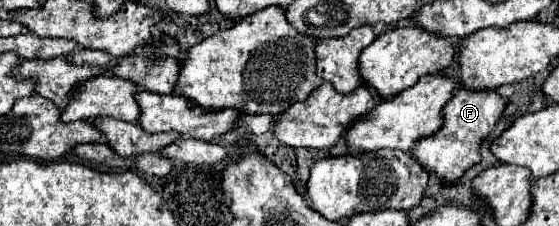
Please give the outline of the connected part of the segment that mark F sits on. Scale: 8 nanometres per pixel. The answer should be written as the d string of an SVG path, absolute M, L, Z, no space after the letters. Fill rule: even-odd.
M459 86L451 98L451 102L443 108L443 128L429 138L417 142L411 150L411 156L423 164L427 170L433 170L439 178L447 182L455 182L465 174L467 168L481 162L481 144L495 128L503 110L507 108L507 98L497 94L495 90L469 90Z

